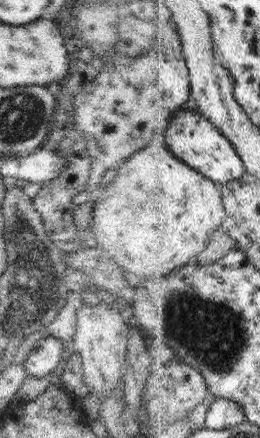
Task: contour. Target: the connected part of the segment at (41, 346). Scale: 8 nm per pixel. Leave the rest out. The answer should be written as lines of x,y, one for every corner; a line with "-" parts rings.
46,335
24,361
27,375
44,377
44,375
56,371
63,349
64,346
61,339

